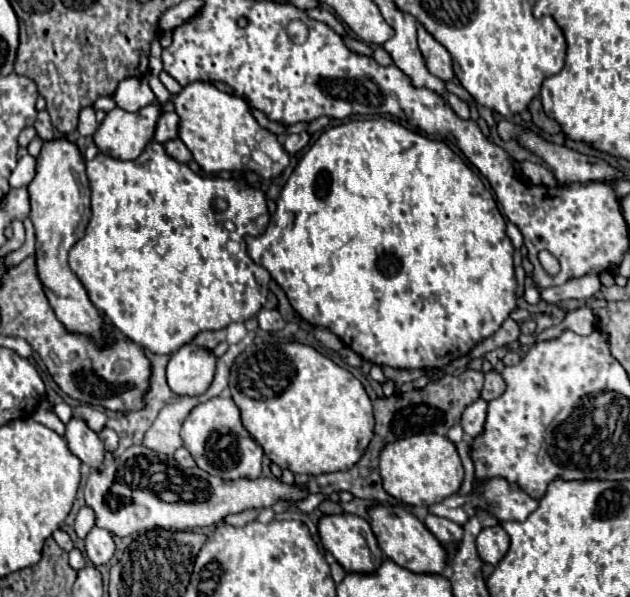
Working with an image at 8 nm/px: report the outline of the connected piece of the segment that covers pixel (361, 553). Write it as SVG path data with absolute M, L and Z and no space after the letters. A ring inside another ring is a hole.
M339 513L339 515L323 515L319 519L319 537L323 547L341 563L345 571L357 571L357 573L373 573L381 565L381 549L377 545L377 539L369 527L369 523L363 517Z

